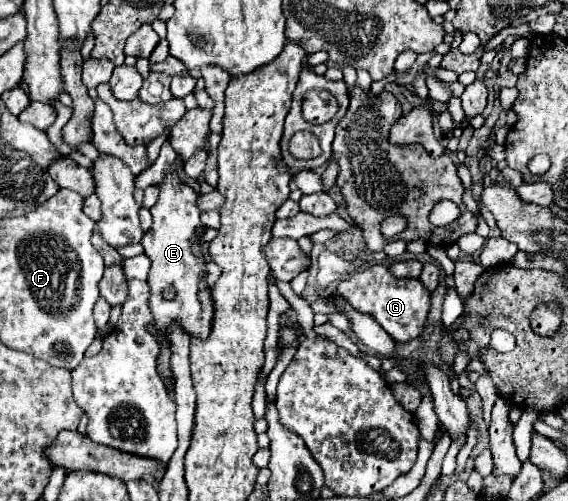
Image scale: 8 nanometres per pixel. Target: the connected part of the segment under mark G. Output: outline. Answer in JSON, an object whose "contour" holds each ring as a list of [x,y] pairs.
{"contour":[[[374,265],[366,269],[364,273],[354,275],[348,281],[340,281],[336,291],[336,297],[342,297],[352,305],[352,309],[358,309],[358,313],[366,313],[378,321],[378,325],[396,341],[406,343],[416,339],[422,333],[424,321],[430,311],[430,293],[424,289],[422,281],[418,279],[396,279],[384,265]]]}

